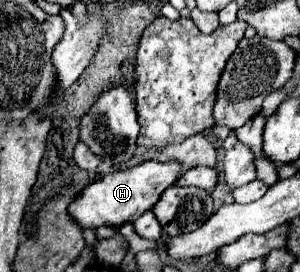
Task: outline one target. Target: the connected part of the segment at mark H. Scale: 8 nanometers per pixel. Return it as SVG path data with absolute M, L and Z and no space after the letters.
M142 161L136 167L124 169L124 171L114 171L104 175L102 179L96 179L94 183L90 183L68 207L72 219L76 223L80 223L82 227L92 227L98 229L100 225L112 225L112 227L120 227L136 217L140 217L144 211L152 209L154 203L160 199L160 195L164 193L164 189L172 187L176 181L176 185L194 185L206 191L212 191L218 185L218 171L214 167L194 167L190 171L186 171L182 175L182 165L178 161Z

